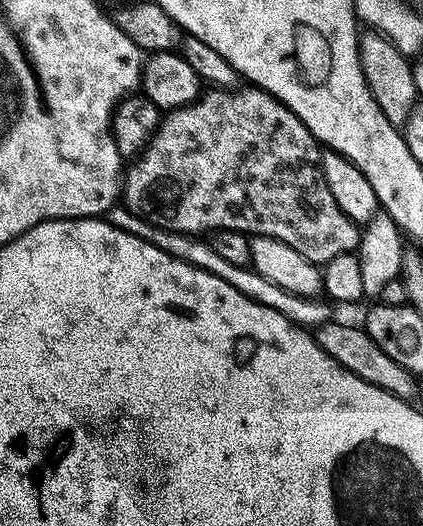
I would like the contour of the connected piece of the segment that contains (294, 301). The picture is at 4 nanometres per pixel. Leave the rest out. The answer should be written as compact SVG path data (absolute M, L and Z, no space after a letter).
M116 210L111 213L110 223L114 227L121 228L124 232L130 233L131 236L137 236L154 246L158 246L166 254L170 254L179 260L185 260L188 264L193 264L195 268L201 268L218 278L222 278L222 282L230 282L230 286L234 286L234 290L246 294L254 302L258 302L270 310L278 310L278 314L285 316L291 324L298 324L305 330L316 330L319 329L320 325L327 324L333 319L331 310L326 305L320 304L324 302L319 299L307 300L301 296L290 294L286 290L274 286L274 282L259 276L252 268L230 266L230 262L226 262L223 258L218 258L218 254L214 254L211 243L200 238L181 236L179 232L167 232L165 228L155 228L147 220L141 220L139 216L133 216L127 210L121 212Z

